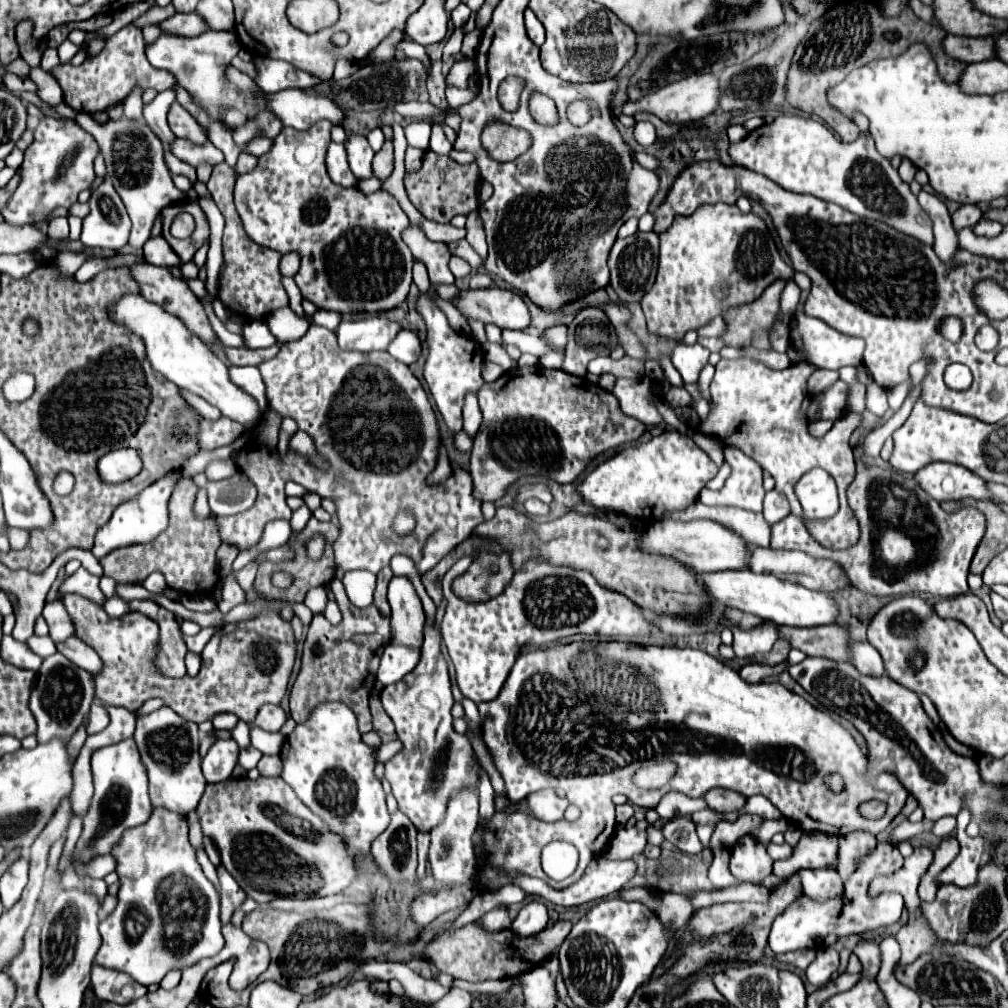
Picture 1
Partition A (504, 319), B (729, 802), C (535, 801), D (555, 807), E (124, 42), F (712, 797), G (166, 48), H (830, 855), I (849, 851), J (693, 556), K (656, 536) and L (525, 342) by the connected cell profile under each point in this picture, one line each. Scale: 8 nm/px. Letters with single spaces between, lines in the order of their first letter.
A
B F
C D
E
G
H
I
J K
L

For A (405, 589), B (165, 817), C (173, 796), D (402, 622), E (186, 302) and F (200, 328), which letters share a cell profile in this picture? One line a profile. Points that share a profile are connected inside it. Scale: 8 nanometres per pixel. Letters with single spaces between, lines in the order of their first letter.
A D
B
C
E F

